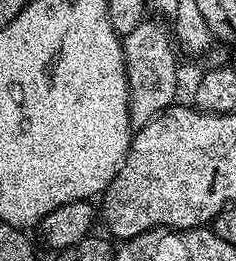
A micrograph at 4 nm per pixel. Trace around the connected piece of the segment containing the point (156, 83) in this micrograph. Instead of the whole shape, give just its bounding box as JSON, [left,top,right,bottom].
[123,17,180,128]

